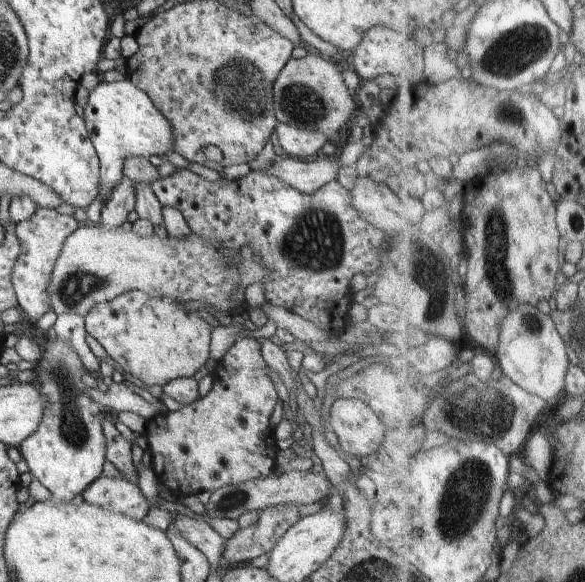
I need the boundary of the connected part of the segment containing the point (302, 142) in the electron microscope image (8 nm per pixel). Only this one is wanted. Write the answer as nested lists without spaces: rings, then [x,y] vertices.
[[[281,122],[277,123],[275,130],[281,147],[288,155],[304,160],[319,155],[321,147],[330,140],[317,130],[301,129]]]

